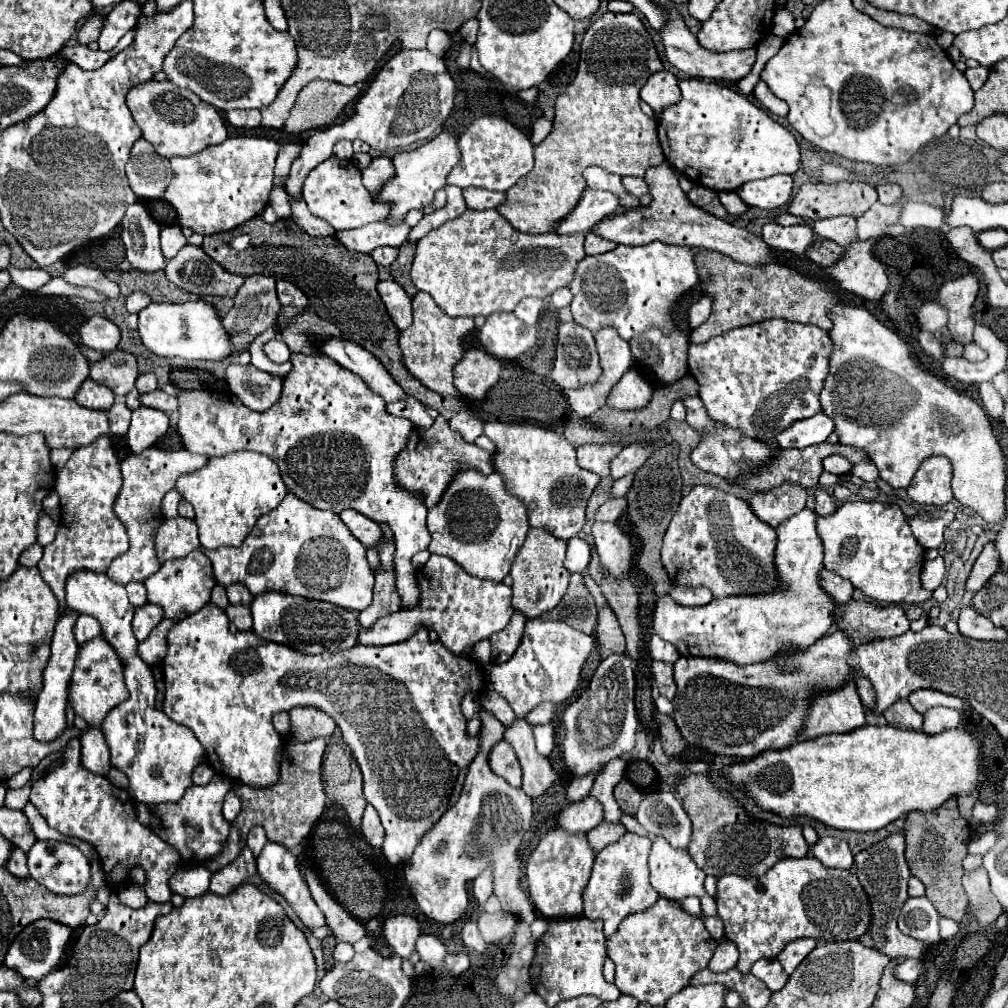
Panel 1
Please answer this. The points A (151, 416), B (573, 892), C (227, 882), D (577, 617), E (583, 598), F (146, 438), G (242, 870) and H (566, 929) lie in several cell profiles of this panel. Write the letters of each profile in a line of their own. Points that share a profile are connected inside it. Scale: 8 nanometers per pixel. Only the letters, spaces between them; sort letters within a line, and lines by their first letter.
A F
B
C G
D E
H

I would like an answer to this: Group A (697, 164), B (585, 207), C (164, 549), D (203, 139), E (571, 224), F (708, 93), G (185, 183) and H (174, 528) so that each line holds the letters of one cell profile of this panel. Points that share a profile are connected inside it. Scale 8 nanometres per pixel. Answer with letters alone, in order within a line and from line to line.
A F
B E
C H
D
G

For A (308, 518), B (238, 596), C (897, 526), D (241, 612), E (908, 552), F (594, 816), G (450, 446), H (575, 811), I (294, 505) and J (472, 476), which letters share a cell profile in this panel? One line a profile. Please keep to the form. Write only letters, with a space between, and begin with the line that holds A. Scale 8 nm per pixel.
A I
B
C E
D
F H
G
J

